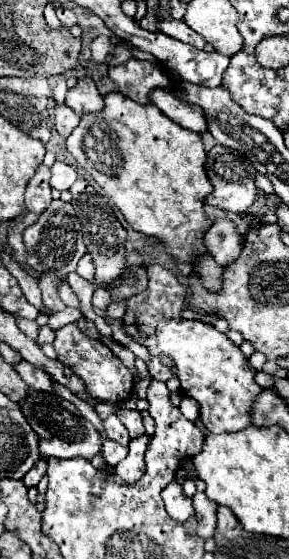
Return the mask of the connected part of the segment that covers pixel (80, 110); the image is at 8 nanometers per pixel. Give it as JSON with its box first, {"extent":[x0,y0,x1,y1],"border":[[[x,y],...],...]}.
{"extent":[65,77,103,115],"border":[[[89,77],[79,79],[79,83],[67,91],[67,101],[65,101],[77,115],[85,115],[85,113],[93,113],[93,111],[101,111],[103,105],[103,97],[99,95],[95,83]]]}

